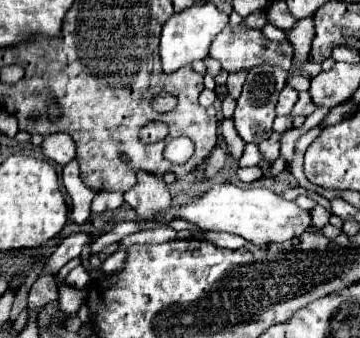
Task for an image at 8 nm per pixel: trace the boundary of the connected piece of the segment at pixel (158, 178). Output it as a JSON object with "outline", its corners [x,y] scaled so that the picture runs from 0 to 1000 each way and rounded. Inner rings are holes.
{"outline":[[[389,506],[378,524],[378,547],[344,571],[344,595],[378,618],[389,648],[450,648],[456,624],[472,612],[472,547],[456,536],[456,518],[422,518],[417,506]]]}

